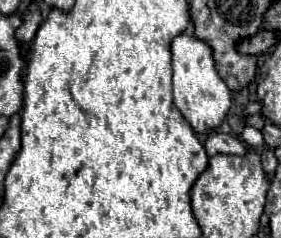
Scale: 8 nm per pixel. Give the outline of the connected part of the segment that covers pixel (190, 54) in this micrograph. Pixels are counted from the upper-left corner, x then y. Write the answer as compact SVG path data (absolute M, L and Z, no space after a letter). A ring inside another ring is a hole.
M181 33L171 41L171 57L173 57L173 103L189 121L189 125L197 133L209 133L207 129L215 129L227 115L231 107L231 91L225 81L219 77L215 69L213 51L205 41L189 33Z

